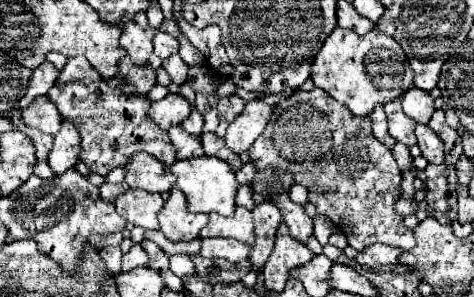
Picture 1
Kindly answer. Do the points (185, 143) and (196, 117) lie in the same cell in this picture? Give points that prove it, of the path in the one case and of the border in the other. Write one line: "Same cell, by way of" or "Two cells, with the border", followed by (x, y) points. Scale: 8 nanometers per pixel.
Two cells, with the border (182, 125), (182, 128), (184, 128), (186, 132), (189, 132), (190, 134), (195, 134), (196, 136), (200, 137)

